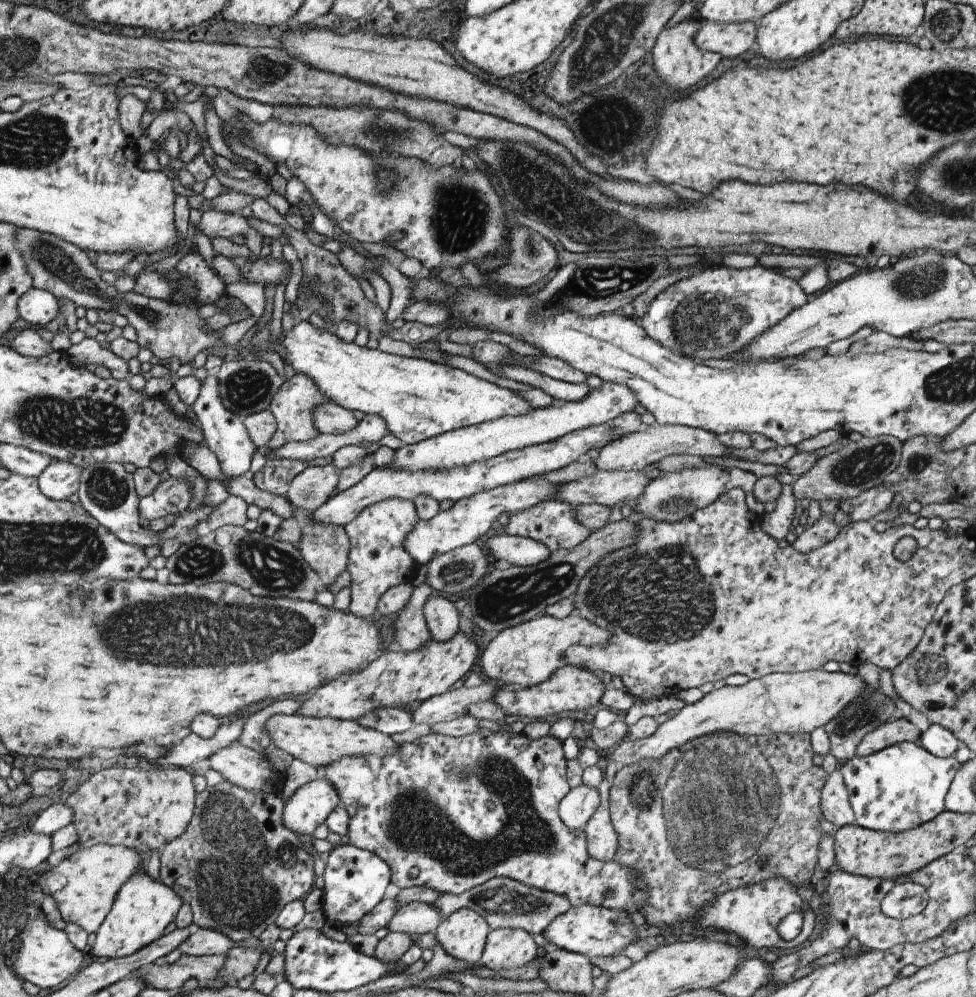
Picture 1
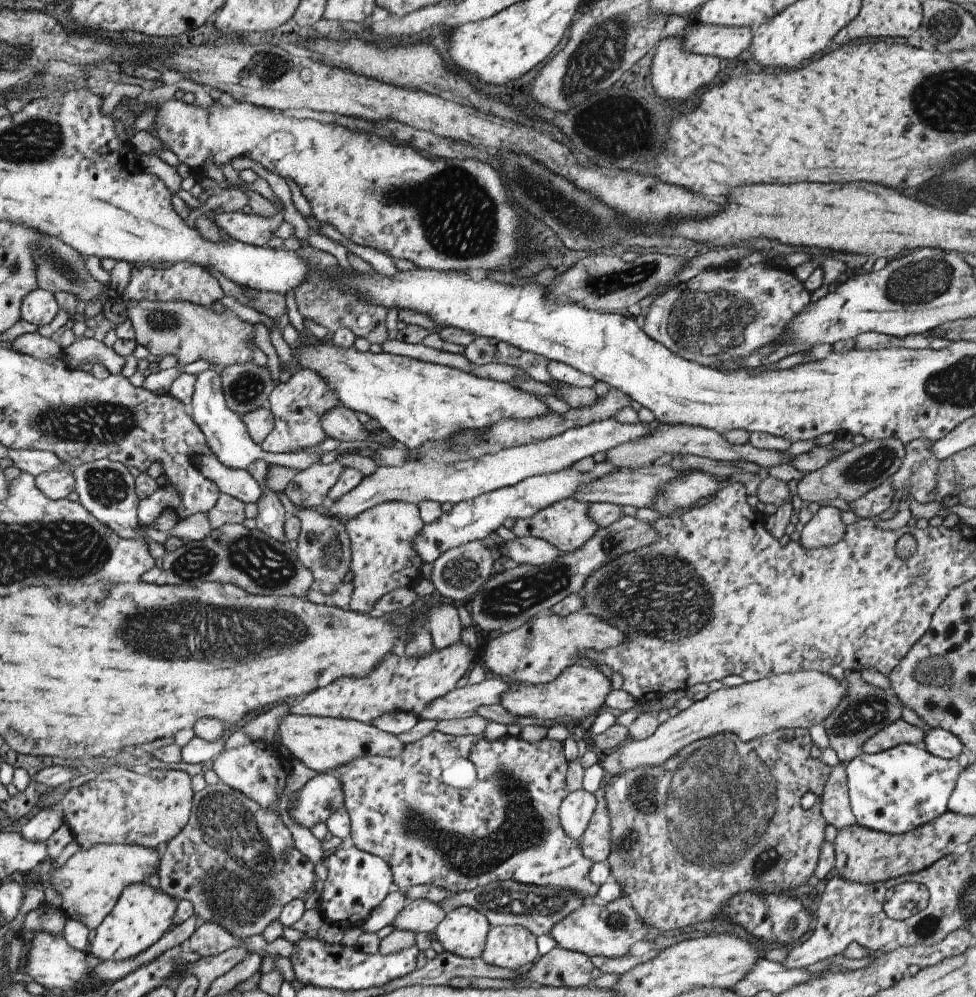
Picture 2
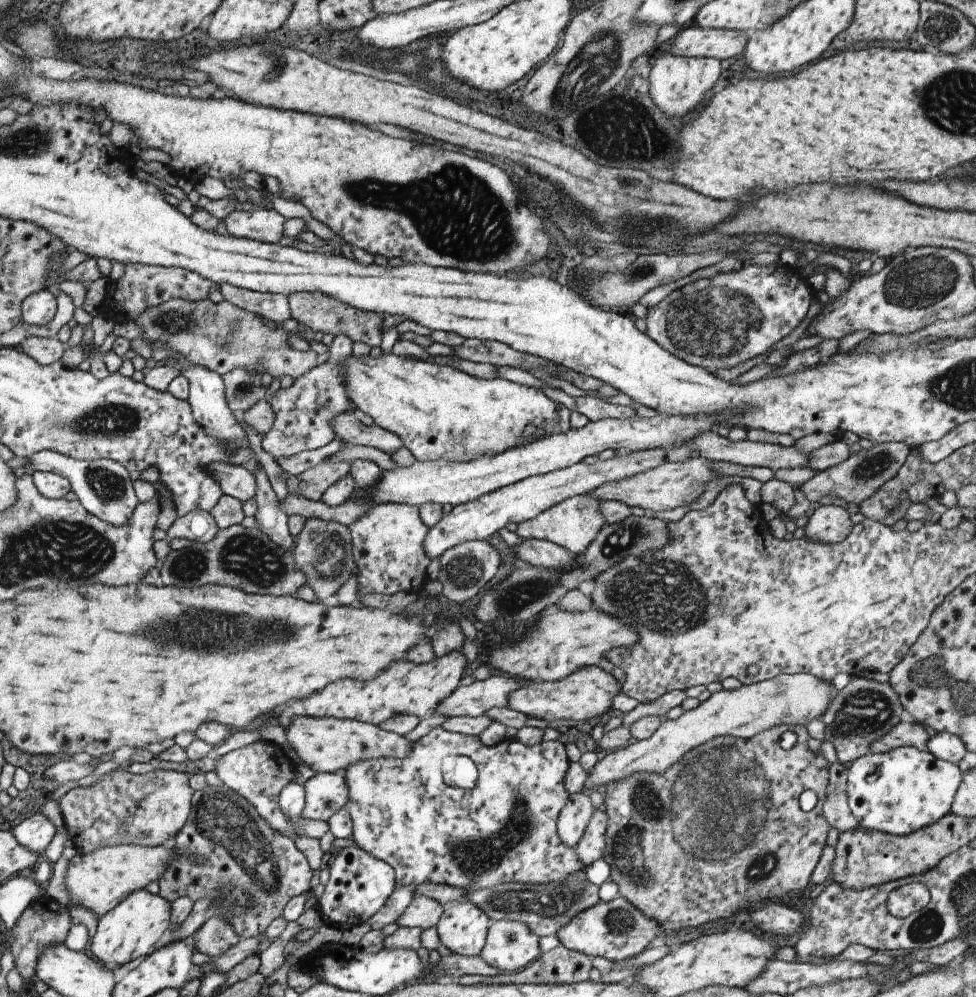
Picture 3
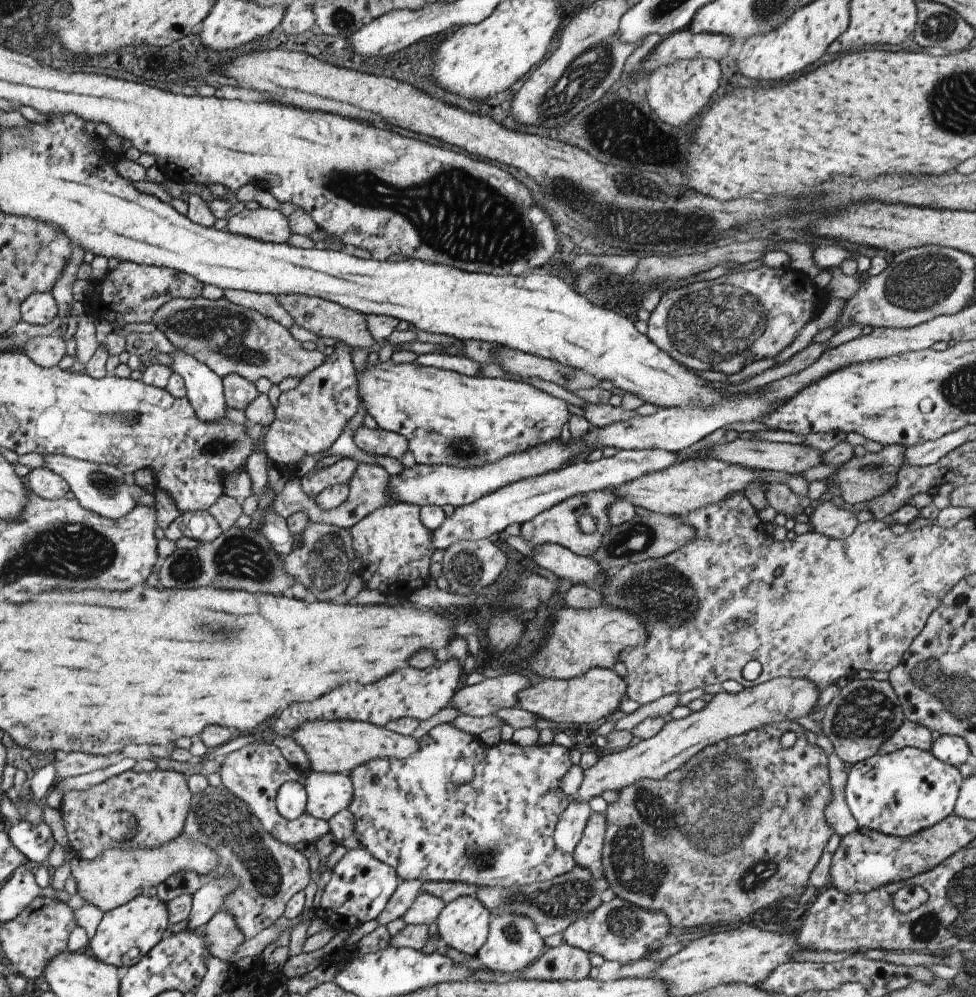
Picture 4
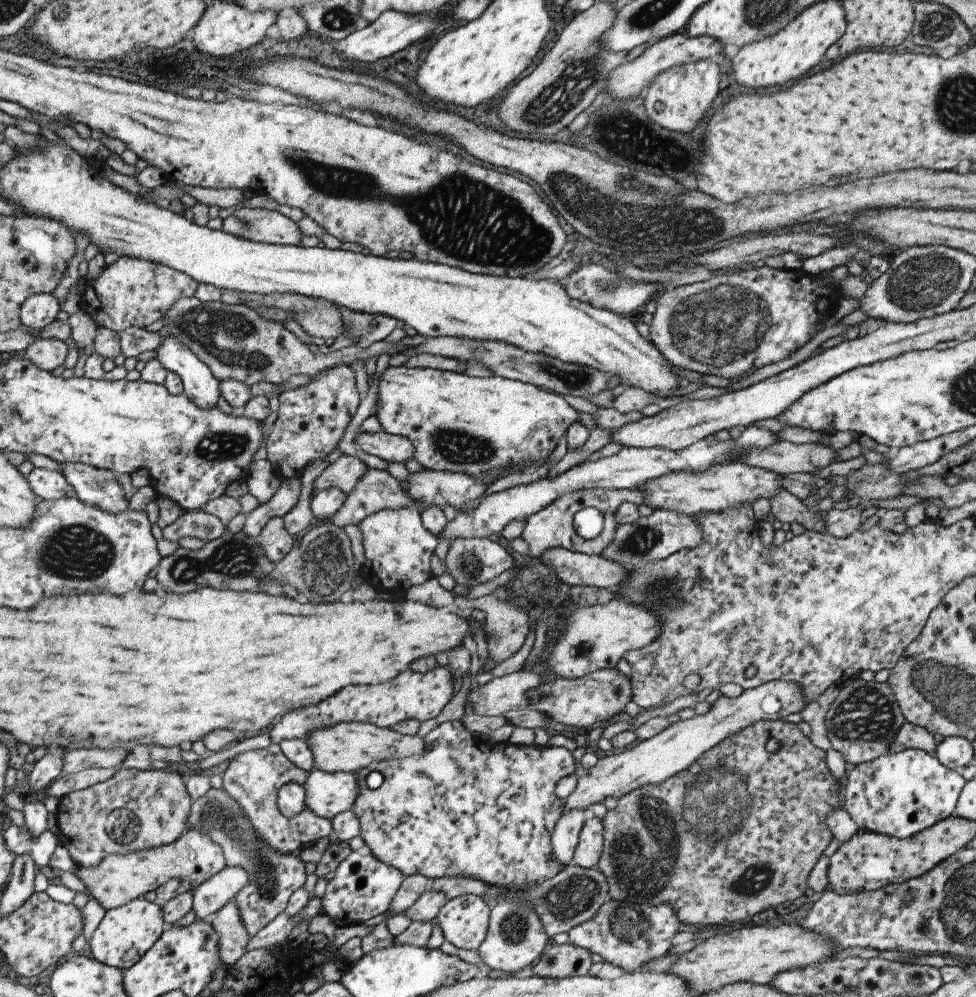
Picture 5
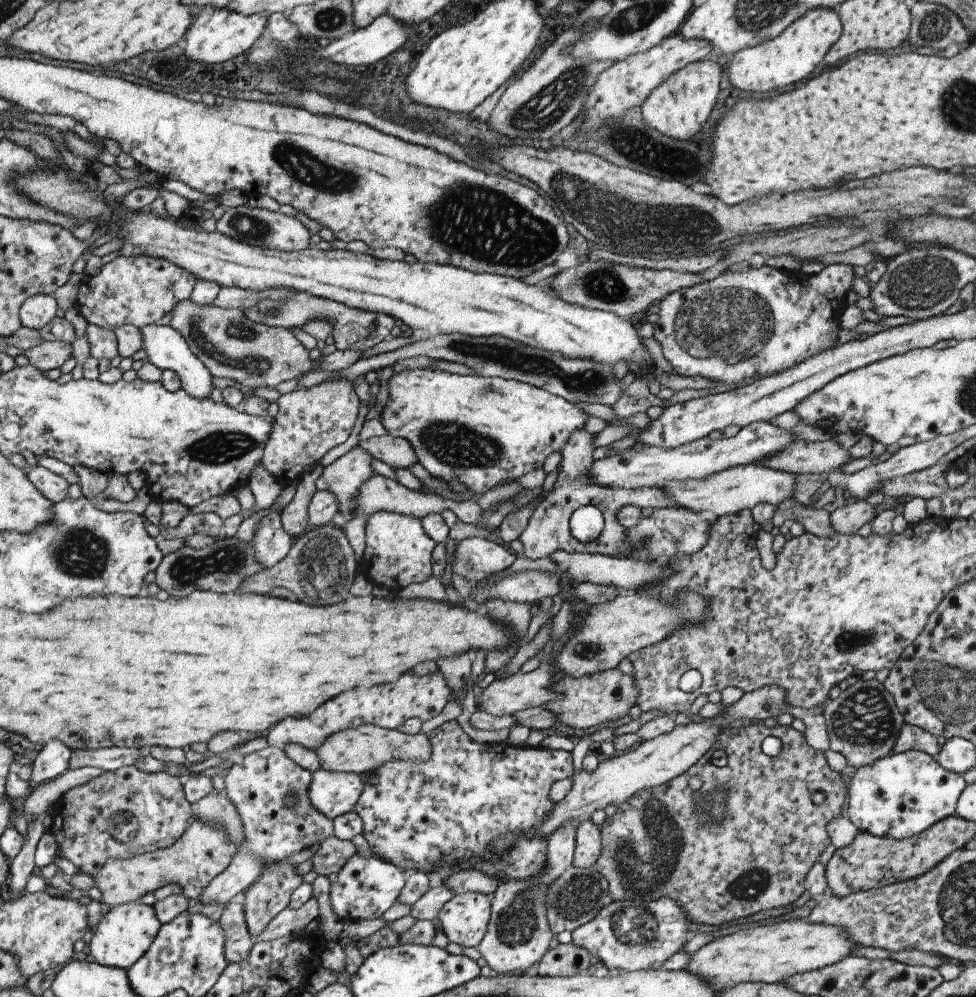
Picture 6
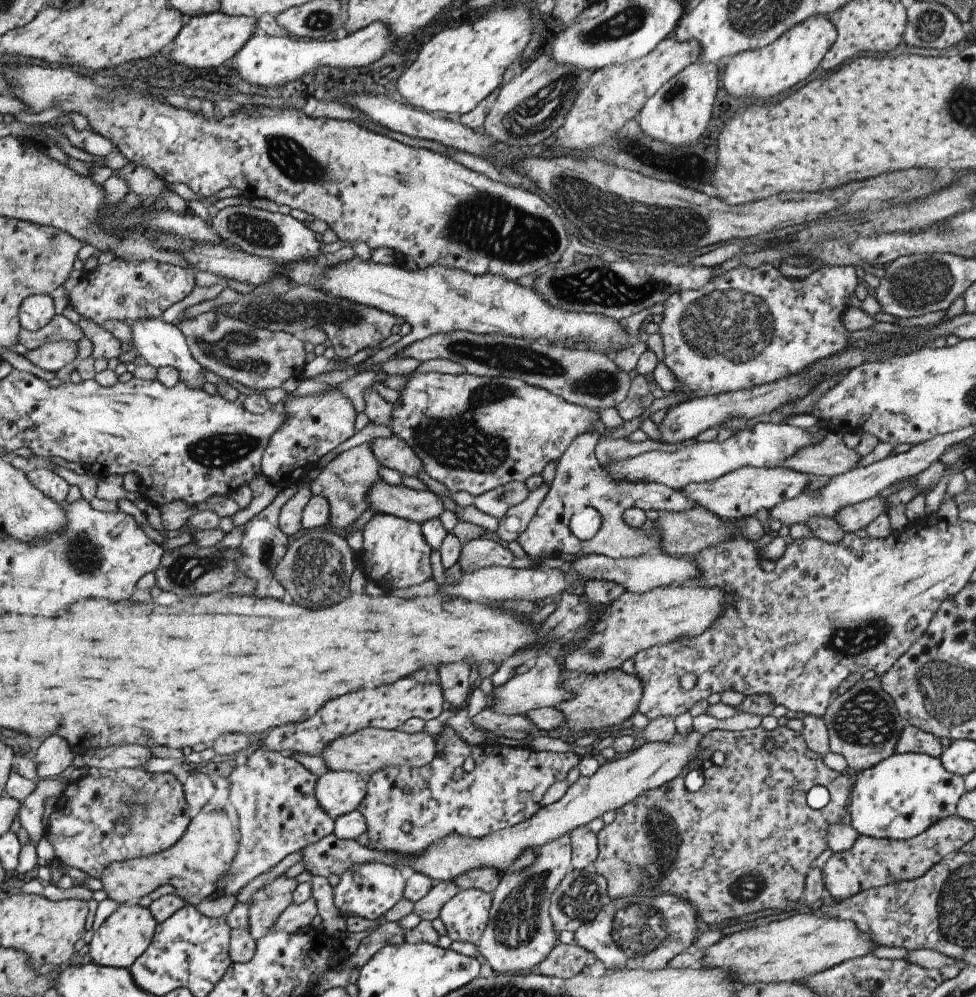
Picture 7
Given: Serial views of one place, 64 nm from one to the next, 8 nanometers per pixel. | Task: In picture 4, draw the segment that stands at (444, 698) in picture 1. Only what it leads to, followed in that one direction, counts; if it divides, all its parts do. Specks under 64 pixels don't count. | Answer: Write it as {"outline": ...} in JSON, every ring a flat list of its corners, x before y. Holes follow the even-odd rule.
{"outline":[[513,673,487,678,473,685,461,684,449,700,462,715,490,717,497,710,518,706,517,694,530,686,527,678]]}

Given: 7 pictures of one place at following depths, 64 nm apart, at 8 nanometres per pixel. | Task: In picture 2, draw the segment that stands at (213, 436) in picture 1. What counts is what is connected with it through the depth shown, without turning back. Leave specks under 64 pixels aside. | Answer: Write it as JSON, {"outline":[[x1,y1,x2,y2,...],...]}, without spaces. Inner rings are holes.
{"outline":[[205,370,196,374,196,382,194,382,194,394,192,394,192,402,189,405,189,411,196,425,202,430,206,443,210,446,210,450,226,468,234,468,247,470,256,460,264,460,267,465,283,466,286,468,297,470,308,469,316,463,320,462,320,454,312,454,312,452,294,452,294,453,271,453,265,452,260,445,255,444,242,423,240,416,228,409,222,387,220,373,216,370]]}

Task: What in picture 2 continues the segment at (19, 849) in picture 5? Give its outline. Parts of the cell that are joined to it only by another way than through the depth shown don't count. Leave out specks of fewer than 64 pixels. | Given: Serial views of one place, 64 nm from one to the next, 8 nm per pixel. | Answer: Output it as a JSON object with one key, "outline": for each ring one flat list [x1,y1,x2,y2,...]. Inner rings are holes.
{"outline":[[49,807,22,825,18,834,28,842,46,842,64,823,64,814,60,808]]}

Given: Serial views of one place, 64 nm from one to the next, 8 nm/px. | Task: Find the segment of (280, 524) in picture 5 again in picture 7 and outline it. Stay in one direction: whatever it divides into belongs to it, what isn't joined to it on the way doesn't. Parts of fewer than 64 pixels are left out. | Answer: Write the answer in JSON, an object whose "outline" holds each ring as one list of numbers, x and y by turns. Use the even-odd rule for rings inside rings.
{"outline":[[297,485,282,489,276,500,270,503,262,512,259,512,245,526,245,532,241,544,238,546,241,559,237,562,237,567,241,574,250,578,254,578,257,584,256,596,268,596,268,598,282,598,287,590,278,583,273,577,272,572,276,565,282,560,288,548,288,537,280,530,279,514,281,508,297,493]]}

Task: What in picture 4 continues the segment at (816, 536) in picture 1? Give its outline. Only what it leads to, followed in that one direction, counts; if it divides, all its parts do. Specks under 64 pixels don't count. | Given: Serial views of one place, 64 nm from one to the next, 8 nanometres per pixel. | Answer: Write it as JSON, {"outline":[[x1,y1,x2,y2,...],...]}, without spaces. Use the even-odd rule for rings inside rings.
{"outline":[[825,501,815,506,808,526,814,533,820,533,831,539,844,540,854,532,858,523,856,514,839,508,832,501]]}

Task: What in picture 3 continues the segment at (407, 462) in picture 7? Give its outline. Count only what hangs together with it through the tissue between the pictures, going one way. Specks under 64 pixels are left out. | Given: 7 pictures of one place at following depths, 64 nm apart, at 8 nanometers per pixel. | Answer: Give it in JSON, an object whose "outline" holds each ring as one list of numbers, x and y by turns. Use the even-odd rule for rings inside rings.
{"outline":[[356,411,337,414,331,420,335,438,344,443,360,444,378,448,389,455,403,446,396,433,388,432,378,425,367,426,360,421]]}

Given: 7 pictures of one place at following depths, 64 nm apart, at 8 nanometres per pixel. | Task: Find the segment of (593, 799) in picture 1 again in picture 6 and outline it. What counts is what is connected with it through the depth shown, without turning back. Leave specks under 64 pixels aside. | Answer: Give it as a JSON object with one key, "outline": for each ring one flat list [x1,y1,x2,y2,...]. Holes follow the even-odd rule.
{"outline":[[578,821,564,823,558,830,554,831,547,840,547,861,540,874,521,881,509,880,500,881,497,889,491,895,491,917,487,926,486,934,476,947,482,955,481,962,485,962,493,968,498,975,527,974,540,962,551,946,554,945,554,938,550,930,545,909,545,894,551,882,557,879,570,865,573,864,573,854,575,853,575,840,577,837]]}

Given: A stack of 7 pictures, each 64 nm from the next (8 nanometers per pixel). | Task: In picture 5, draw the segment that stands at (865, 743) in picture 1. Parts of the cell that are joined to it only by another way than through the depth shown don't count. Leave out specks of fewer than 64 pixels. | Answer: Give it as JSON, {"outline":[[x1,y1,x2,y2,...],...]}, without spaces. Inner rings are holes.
{"outline":[[905,721,896,733,895,739,889,744,887,753,899,753,906,749,920,749,934,755,936,745,934,735,927,728]]}

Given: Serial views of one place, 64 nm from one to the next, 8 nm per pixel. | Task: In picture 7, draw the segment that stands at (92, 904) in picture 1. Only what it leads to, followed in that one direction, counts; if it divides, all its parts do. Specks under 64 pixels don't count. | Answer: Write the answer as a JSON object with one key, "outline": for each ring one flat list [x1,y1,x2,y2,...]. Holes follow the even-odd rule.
{"outline":[[206,806,193,813,186,832,174,846,150,856,107,864,99,879,107,898,119,905,136,903,146,894,150,895,164,885,174,887,174,893,183,898,186,904,196,905,213,898,218,892,217,882,229,871,238,843,238,828,228,818,225,810,210,810]]}

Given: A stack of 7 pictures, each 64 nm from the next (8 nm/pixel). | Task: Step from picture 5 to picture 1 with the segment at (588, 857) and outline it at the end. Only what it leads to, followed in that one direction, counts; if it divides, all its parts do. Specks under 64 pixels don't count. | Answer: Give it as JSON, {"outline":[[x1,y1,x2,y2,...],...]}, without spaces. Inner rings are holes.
{"outline":[[602,778,598,792,600,805,590,821,583,828,585,834,585,849,590,858,600,862,612,861,618,851,618,834,611,824,609,793,613,778]]}

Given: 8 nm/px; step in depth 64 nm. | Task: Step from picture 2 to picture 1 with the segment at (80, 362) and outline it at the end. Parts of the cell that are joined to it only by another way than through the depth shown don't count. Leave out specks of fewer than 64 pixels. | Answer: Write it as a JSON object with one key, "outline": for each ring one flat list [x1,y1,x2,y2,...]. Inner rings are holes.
{"outline":[[85,338,79,344,72,345,67,350,67,356,70,356,70,364,76,367,87,364,104,366,115,380,127,380,131,376,126,360,116,356,109,348,102,348,96,339]]}

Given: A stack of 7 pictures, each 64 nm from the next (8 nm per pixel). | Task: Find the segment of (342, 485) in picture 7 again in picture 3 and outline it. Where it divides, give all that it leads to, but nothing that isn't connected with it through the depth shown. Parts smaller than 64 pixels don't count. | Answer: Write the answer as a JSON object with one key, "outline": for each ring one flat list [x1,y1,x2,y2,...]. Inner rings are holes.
{"outline":[[322,461,299,475,289,476,286,488,292,495,302,495,309,501,320,501,333,484,351,472,349,462]]}

